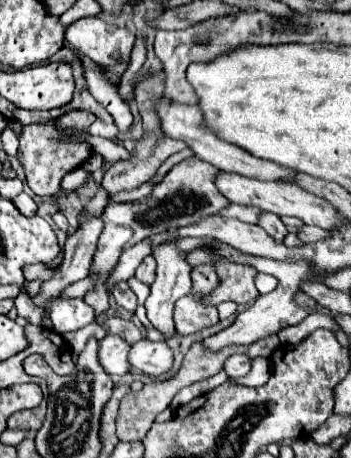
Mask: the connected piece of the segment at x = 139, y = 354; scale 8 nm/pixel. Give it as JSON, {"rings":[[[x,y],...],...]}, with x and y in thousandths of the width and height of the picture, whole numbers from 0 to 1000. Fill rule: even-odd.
{"rings":[[[390,745],[368,762],[368,793],[373,801],[425,814],[425,819],[459,819],[487,806],[493,793],[493,766],[464,745]]]}

